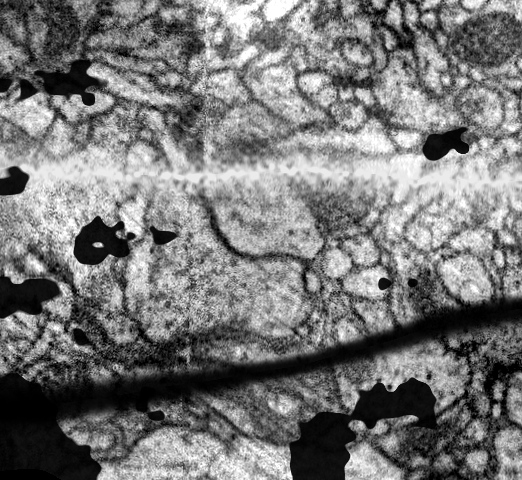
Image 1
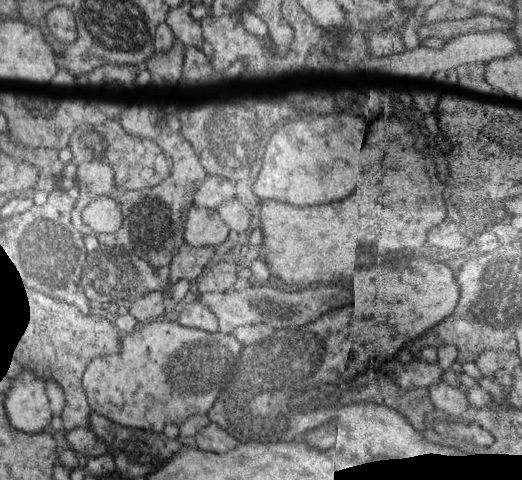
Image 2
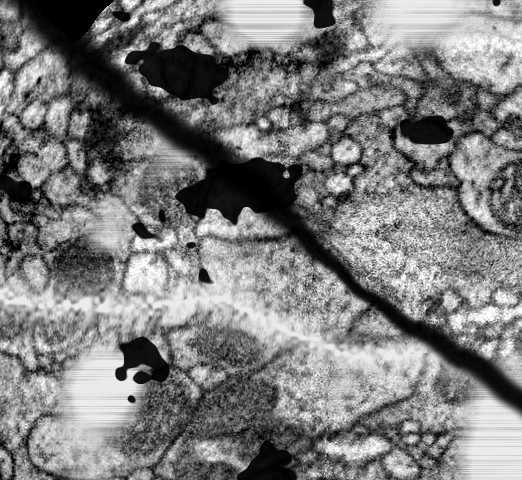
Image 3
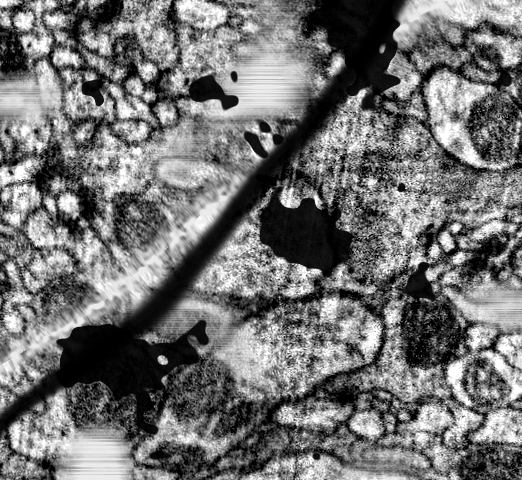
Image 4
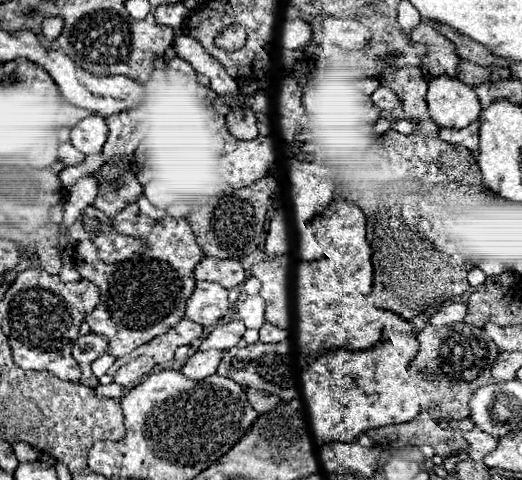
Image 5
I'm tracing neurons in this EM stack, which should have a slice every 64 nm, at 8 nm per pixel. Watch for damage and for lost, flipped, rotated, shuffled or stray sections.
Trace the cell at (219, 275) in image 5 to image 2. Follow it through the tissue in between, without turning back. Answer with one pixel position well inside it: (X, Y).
(212, 193)

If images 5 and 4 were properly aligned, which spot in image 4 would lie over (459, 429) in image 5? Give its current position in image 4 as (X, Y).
(448, 406)

